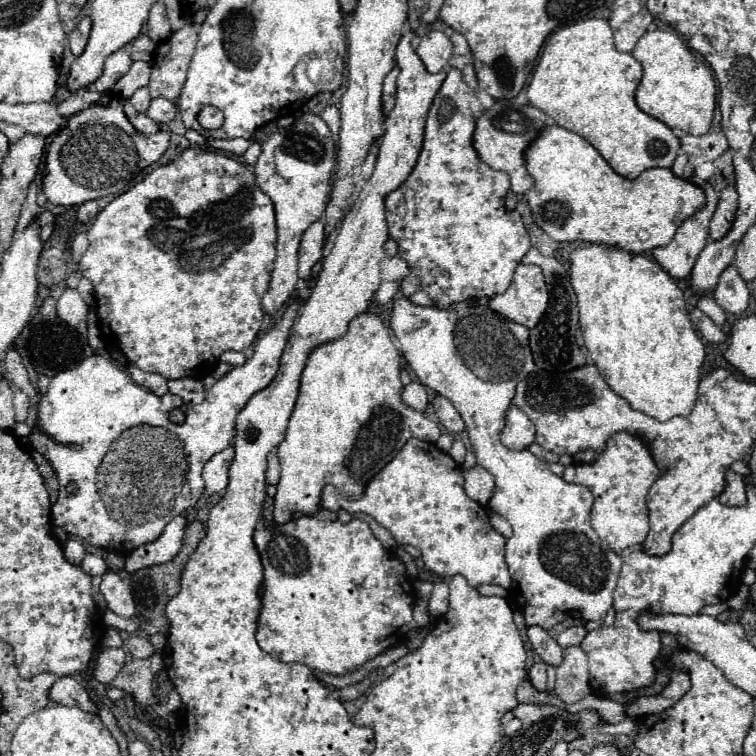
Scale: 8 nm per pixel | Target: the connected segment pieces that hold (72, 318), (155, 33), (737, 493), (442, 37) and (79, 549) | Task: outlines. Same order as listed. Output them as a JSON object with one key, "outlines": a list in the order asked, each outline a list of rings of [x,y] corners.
{"outlines":[[[[66,288],[58,298],[58,316],[74,326],[80,334],[86,334],[86,312],[88,306],[76,290]]],[[[156,2],[150,10],[150,18],[148,18],[148,36],[158,44],[164,42],[172,30],[170,30],[170,22],[166,18],[166,6],[162,2]]],[[[732,470],[726,472],[726,486],[724,492],[718,496],[722,504],[728,506],[738,506],[746,502],[746,488],[744,488],[744,478]]],[[[432,30],[430,34],[426,34],[422,38],[422,42],[418,46],[418,54],[428,72],[440,72],[446,68],[450,56],[452,56],[452,42],[444,32]]],[[[72,538],[64,542],[62,552],[64,552],[66,560],[68,560],[68,562],[72,562],[72,564],[80,564],[80,562],[82,562],[82,558],[86,556],[86,548],[84,548],[84,544],[82,544],[82,542],[78,542],[78,540],[72,540]]]]}

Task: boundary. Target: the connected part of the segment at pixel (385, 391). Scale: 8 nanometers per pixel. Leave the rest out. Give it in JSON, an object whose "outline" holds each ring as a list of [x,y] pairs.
{"outline":[[[370,312],[356,316],[350,322],[346,336],[338,340],[328,340],[318,344],[304,368],[300,394],[290,416],[290,424],[284,440],[278,444],[278,458],[282,468],[282,478],[277,484],[274,496],[273,521],[284,524],[292,520],[294,512],[314,514],[320,506],[320,492],[326,484],[332,484],[336,492],[344,498],[358,498],[364,486],[400,452],[408,438],[420,438],[426,442],[436,442],[440,438],[440,428],[436,422],[426,418],[424,412],[414,410],[402,402],[404,384],[400,380],[400,352],[394,346],[390,328]]]}

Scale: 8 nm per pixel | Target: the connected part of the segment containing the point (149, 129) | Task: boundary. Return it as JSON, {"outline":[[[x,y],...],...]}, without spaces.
{"outline":[[[128,100],[128,102],[126,102],[126,106],[124,106],[124,114],[128,116],[130,124],[132,124],[138,132],[152,134],[152,132],[156,132],[156,130],[158,130],[158,124],[156,124],[154,120],[150,120],[146,114],[136,112],[136,108],[132,106],[132,102],[130,102],[130,100]]]}

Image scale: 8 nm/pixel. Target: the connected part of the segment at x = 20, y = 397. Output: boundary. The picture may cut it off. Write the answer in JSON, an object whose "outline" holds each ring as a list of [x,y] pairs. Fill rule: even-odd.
{"outline":[[[16,390],[14,392],[14,408],[16,408],[16,420],[26,422],[26,418],[28,418],[28,394],[24,394],[22,390]]]}

